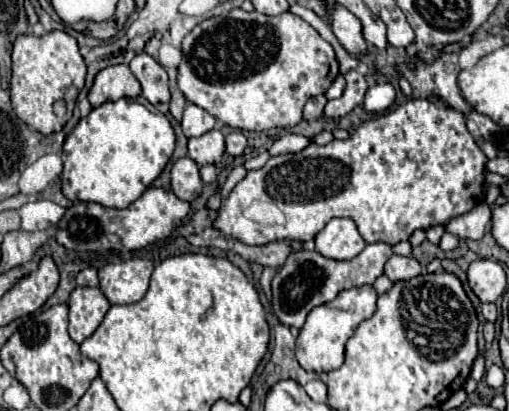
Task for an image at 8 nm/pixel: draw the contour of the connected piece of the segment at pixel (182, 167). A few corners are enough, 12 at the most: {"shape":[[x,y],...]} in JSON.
{"shape":[[189,157],[175,161],[171,191],[183,201],[201,195],[199,167]]}

